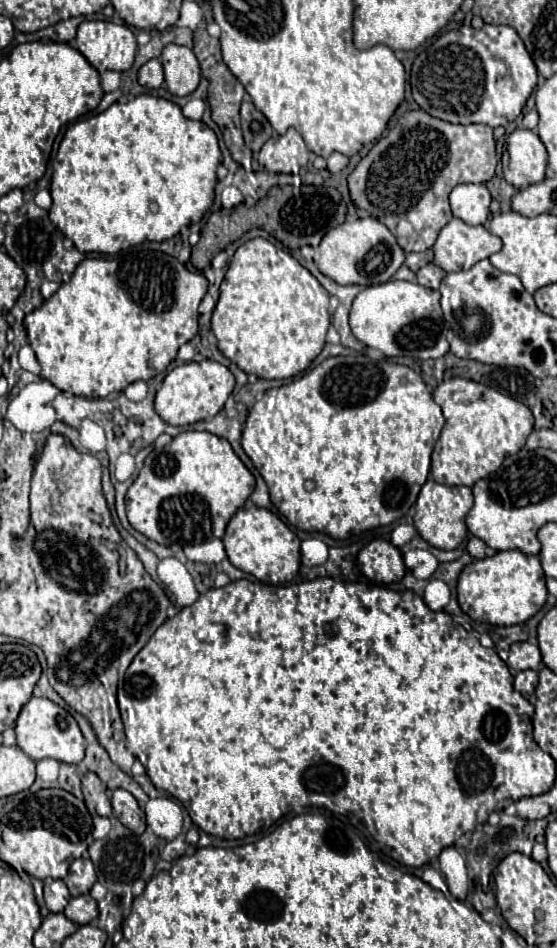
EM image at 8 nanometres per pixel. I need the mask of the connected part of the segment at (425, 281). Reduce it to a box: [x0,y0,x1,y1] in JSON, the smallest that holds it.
[416,263,446,289]

